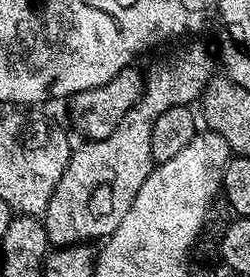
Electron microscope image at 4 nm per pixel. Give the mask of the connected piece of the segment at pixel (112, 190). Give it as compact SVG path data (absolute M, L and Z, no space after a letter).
M192 42L189 46L184 46L181 50L158 59L149 70L146 70L144 95L122 116L118 128L114 128L114 132L110 132L110 136L102 140L97 142L88 140L83 143L85 146L77 145L69 156L62 178L54 188L54 196L50 196L50 204L46 204L42 215L44 231L53 247L88 244L93 241L91 238L106 240L113 234L118 224L122 224L122 216L130 212L130 204L134 204L134 196L138 196L138 188L142 188L146 176L150 176L150 172L154 169L150 152L150 132L154 120L158 120L158 116L162 116L166 108L195 103L203 95L204 89L213 77L212 58L208 55L207 48L200 42Z

